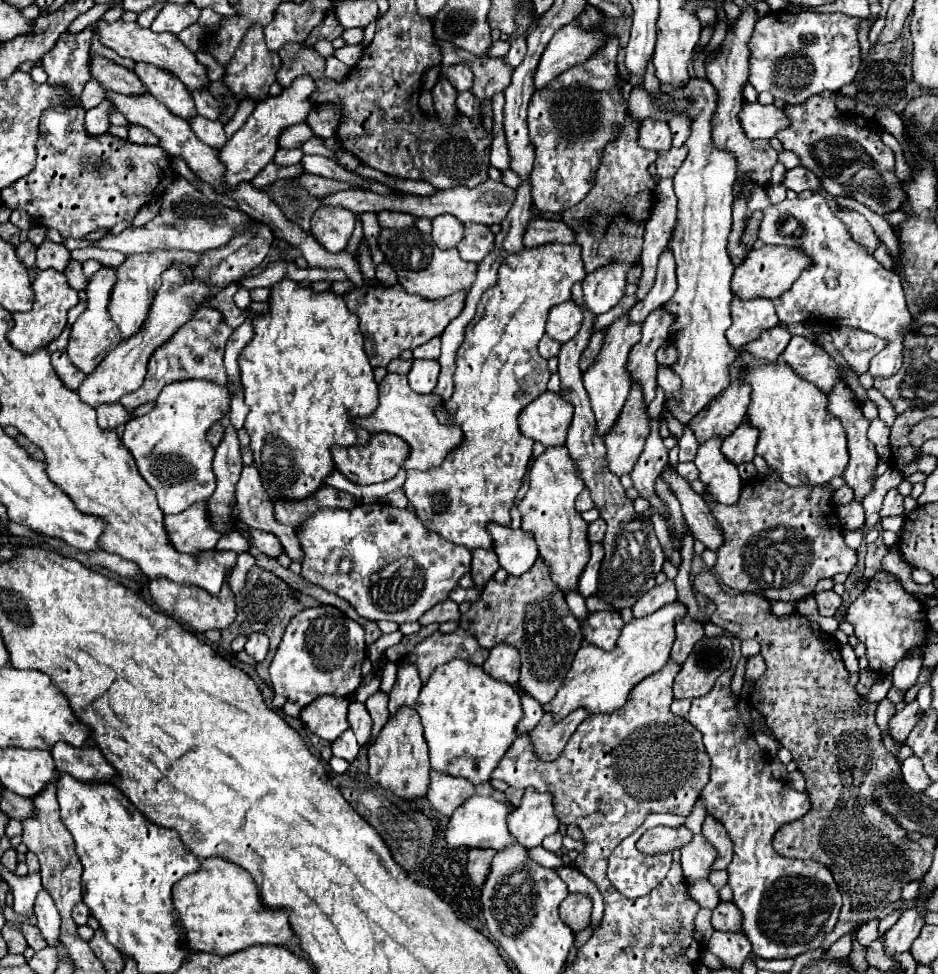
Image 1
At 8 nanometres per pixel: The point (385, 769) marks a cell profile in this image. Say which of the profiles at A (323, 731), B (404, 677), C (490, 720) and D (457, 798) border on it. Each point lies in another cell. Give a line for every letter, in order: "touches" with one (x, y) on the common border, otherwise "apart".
A: apart
B: touches (400, 707)
C: touches (423, 737)
D: touches (429, 782)

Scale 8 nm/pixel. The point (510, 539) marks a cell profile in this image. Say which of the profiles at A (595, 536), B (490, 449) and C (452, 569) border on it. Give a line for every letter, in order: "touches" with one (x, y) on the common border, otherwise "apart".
A: apart
B: touches (489, 533)
C: apart

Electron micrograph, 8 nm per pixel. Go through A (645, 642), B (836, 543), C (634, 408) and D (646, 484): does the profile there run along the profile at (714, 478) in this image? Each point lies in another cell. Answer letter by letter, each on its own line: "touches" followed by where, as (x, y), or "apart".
A: apart
B: touches (724, 503)
C: apart
D: apart

